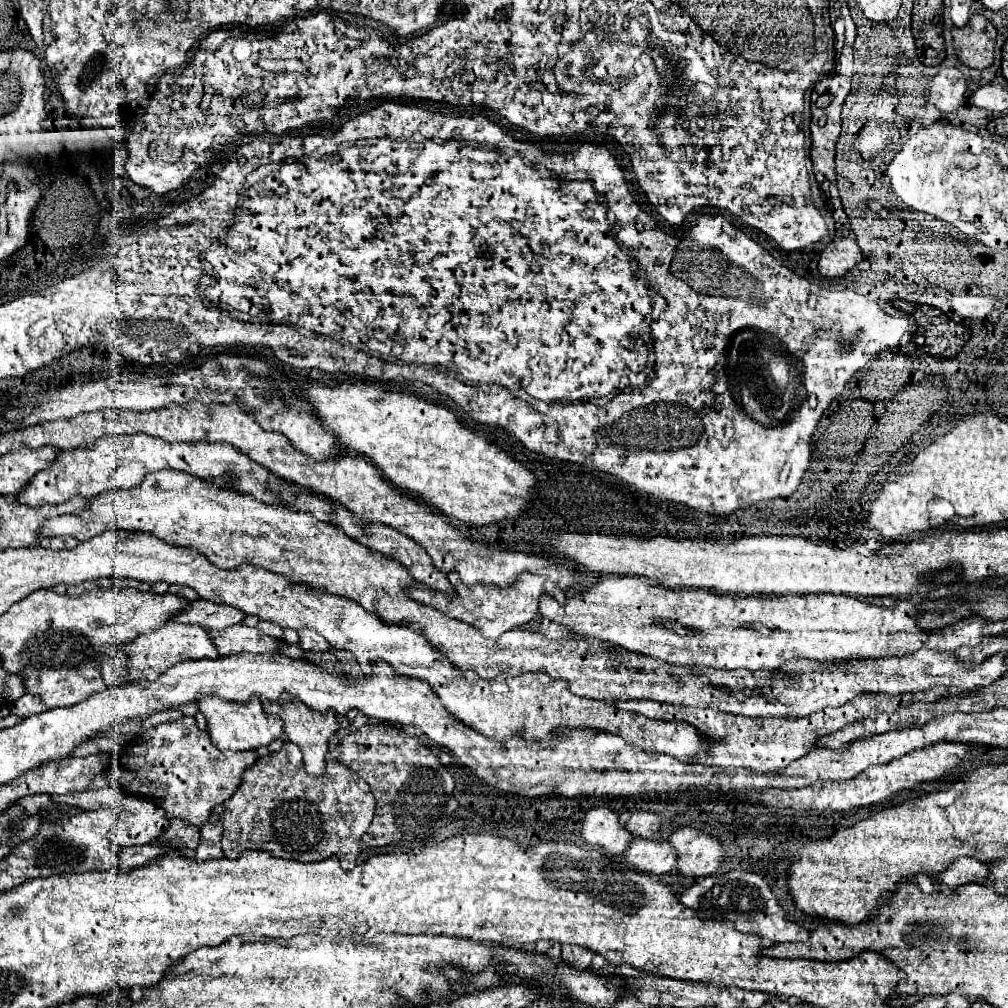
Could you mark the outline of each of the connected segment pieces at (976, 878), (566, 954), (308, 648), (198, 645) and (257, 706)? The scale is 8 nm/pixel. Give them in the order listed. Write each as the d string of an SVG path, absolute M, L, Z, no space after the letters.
M959 858L953 862L945 872L939 874L939 880L947 884L951 890L957 890L965 884L977 882L977 884L989 884L987 878L987 864L973 860L973 858Z
M563 944L561 948L561 956L565 962L571 962L571 966L577 966L577 968L589 968L591 966L591 960L593 960L593 952L591 950L585 950L585 948L579 948L579 946L571 946L571 944Z
M301 630L299 632L299 644L301 644L301 648L305 650L305 652L329 652L331 648L327 646L327 640L321 636L321 634L317 634L317 632L313 632L313 630Z
M169 622L159 630L139 634L125 646L125 654L129 656L127 660L127 676L131 680L155 680L159 674L163 674L167 668L185 662L185 660L201 660L201 658L219 658L215 644L211 642L211 636L207 630L197 628L197 626L185 626L179 622Z
M199 698L199 710L207 718L209 736L221 752L245 752L269 746L273 740L287 740L283 722L275 714L265 714L259 698L251 698L247 704L227 702L221 698Z

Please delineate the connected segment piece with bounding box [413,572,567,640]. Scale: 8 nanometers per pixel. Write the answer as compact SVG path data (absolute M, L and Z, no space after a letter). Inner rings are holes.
M449 574L447 576L449 582L453 584L457 596L451 598L451 596L445 596L441 592L435 592L423 584L415 584L413 586L413 598L421 604L429 604L433 608L443 612L445 616L449 618L457 618L461 622L465 622L473 628L477 628L485 638L499 638L499 634L505 634L507 630L513 630L513 628L519 628L519 626L525 626L529 622L533 622L535 618L539 618L539 610L537 610L537 602L539 602L539 596L543 592L547 592L549 596L553 596L557 602L563 602L567 600L565 598L565 592L559 590L557 586L551 586L549 590L545 588L545 578L541 576L533 576L533 574L523 574L519 576L511 586L507 588L499 588L499 586L493 586L493 584L475 584L470 586L465 586L457 574ZM469 592L469 600L465 598Z

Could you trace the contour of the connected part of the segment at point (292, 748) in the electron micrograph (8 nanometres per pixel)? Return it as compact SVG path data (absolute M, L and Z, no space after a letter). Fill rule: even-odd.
M285 742L277 754L269 754L259 758L253 766L249 766L235 794L223 802L225 812L219 814L219 822L223 826L221 846L225 858L239 858L245 850L269 852L275 858L297 860L297 862L317 862L323 858L337 856L343 868L353 868L359 856L359 840L369 828L375 812L375 798L367 786L359 778L359 774L345 768L339 760L329 756L325 776L311 776L303 770L301 750L293 742Z

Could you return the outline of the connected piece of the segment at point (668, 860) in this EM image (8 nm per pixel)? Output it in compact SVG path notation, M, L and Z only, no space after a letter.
M633 838L625 852L627 864L643 874L667 874L675 868L675 850L667 842Z

